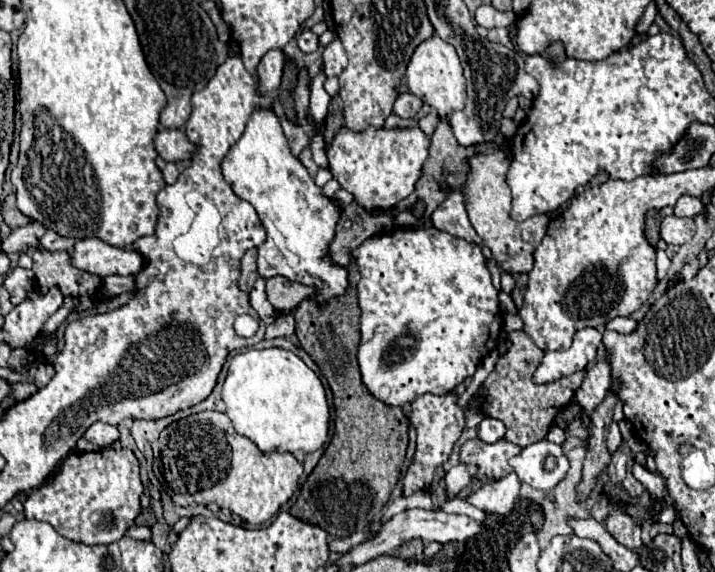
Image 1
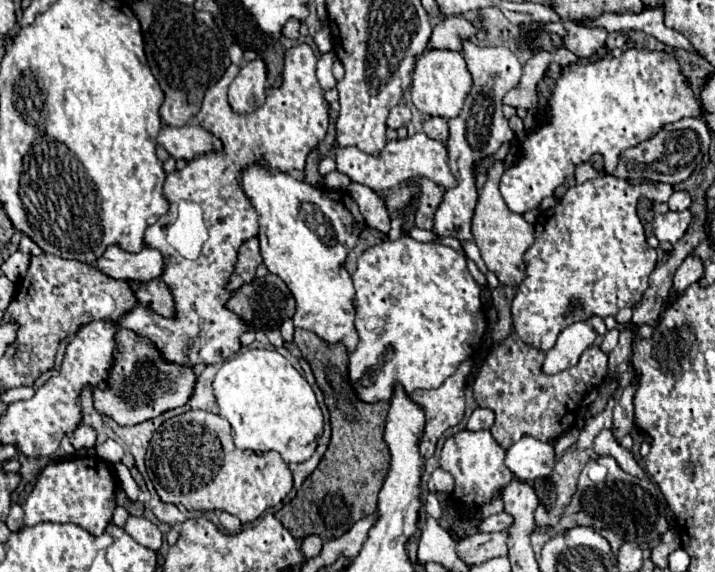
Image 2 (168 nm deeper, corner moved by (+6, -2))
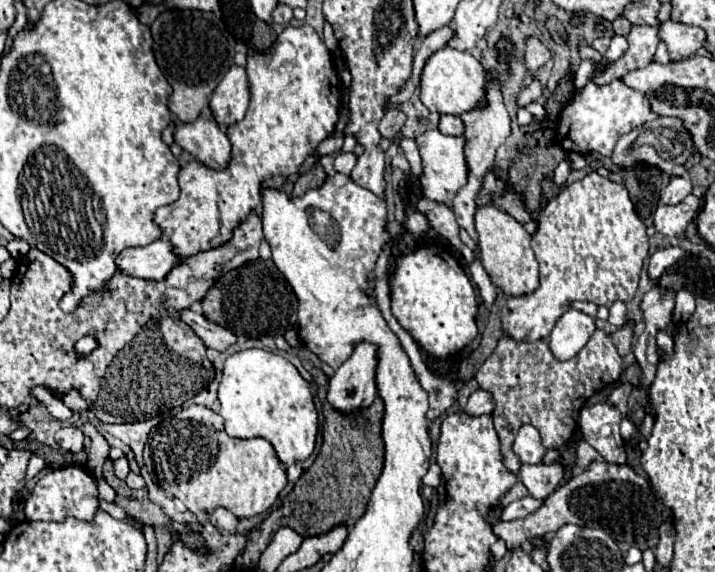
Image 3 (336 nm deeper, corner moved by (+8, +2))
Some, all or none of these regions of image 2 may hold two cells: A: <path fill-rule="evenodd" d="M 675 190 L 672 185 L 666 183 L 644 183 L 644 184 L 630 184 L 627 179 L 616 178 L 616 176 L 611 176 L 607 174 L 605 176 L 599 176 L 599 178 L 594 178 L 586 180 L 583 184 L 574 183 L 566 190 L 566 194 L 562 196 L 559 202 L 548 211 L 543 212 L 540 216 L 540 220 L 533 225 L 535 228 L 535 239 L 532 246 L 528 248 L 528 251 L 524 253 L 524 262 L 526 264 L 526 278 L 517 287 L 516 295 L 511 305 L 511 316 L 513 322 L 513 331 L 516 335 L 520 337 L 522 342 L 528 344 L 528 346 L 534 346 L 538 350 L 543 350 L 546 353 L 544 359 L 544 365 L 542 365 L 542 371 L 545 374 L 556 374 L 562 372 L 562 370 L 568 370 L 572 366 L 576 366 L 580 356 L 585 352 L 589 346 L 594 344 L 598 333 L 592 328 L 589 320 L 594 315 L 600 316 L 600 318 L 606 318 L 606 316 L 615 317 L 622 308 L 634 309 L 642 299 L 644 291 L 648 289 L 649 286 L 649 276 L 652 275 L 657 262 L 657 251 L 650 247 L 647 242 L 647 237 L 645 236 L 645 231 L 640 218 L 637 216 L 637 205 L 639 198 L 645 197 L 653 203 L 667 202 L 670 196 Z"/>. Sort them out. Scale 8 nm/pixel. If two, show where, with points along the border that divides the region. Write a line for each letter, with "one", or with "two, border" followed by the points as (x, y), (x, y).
A: two, border (588, 321), (574, 321), (570, 323), (556, 337), (555, 344), (545, 352)

